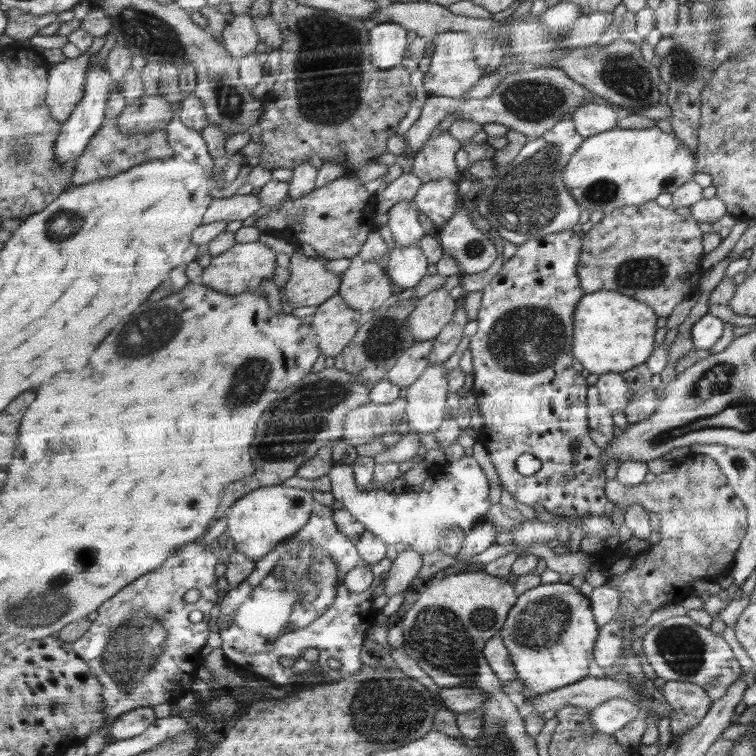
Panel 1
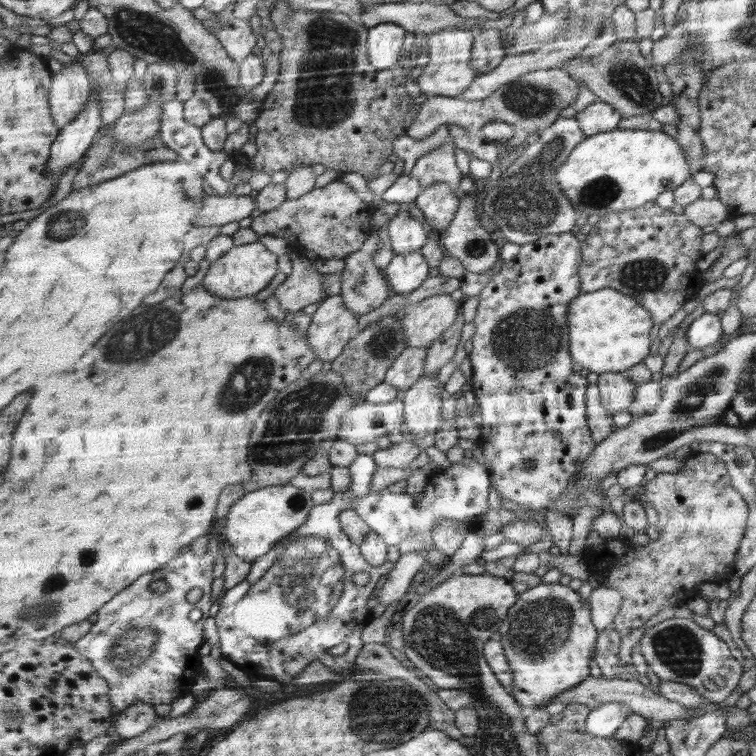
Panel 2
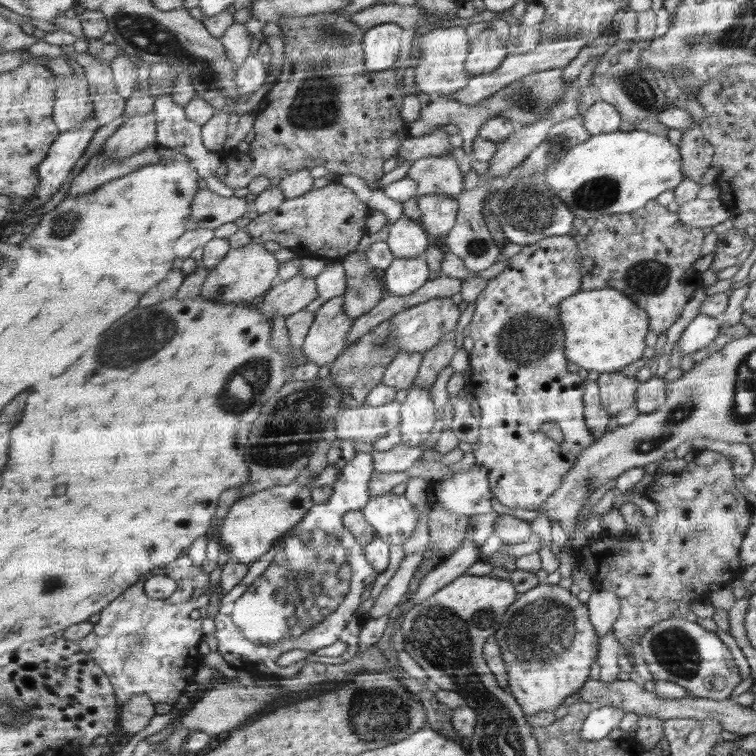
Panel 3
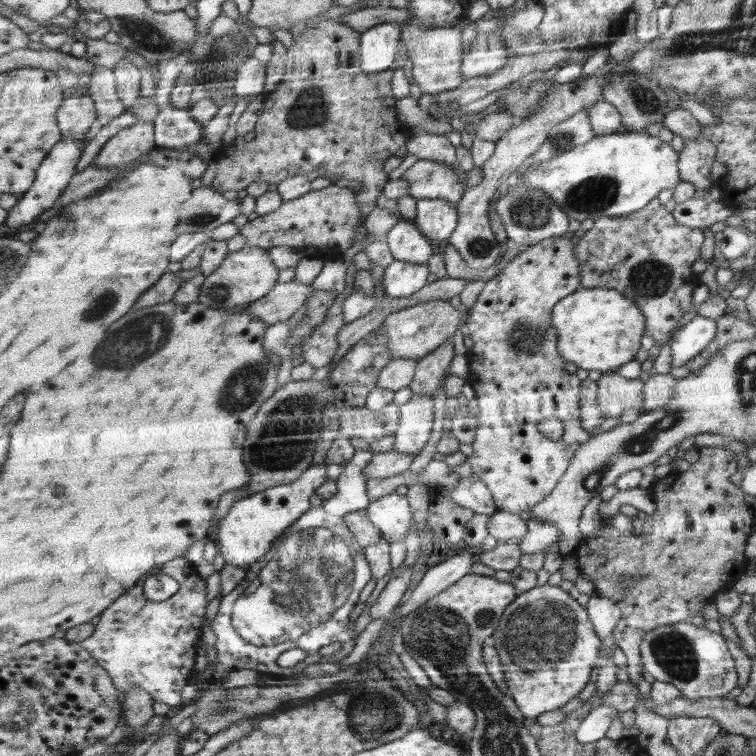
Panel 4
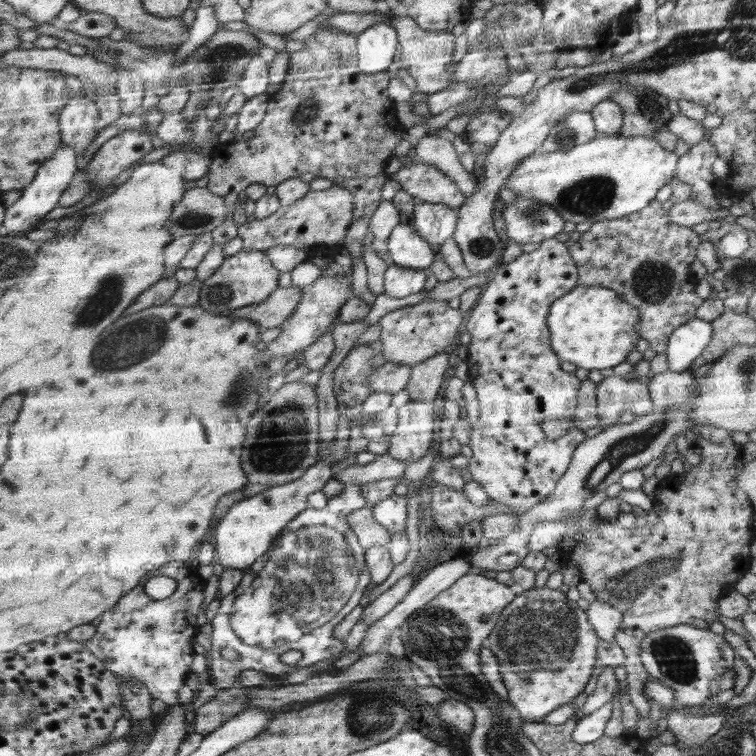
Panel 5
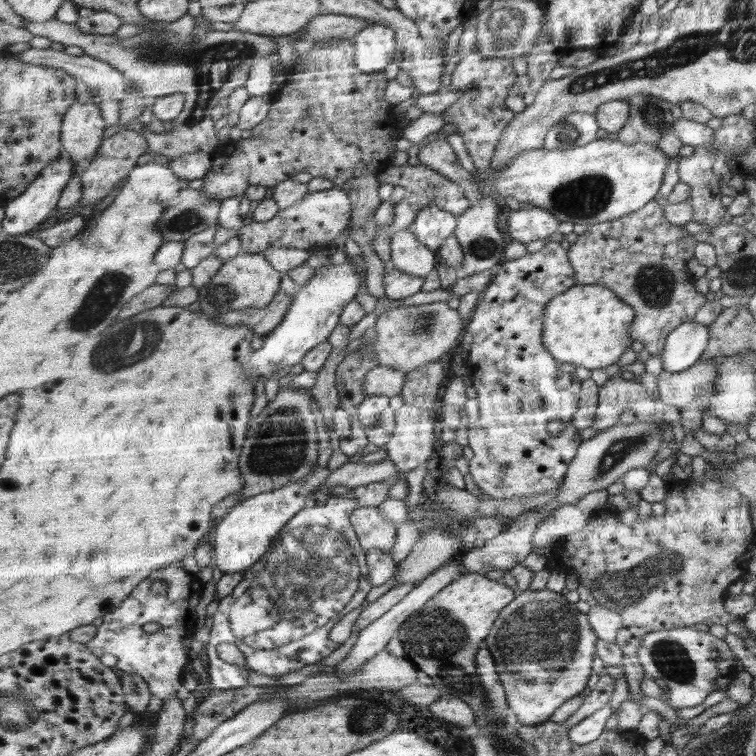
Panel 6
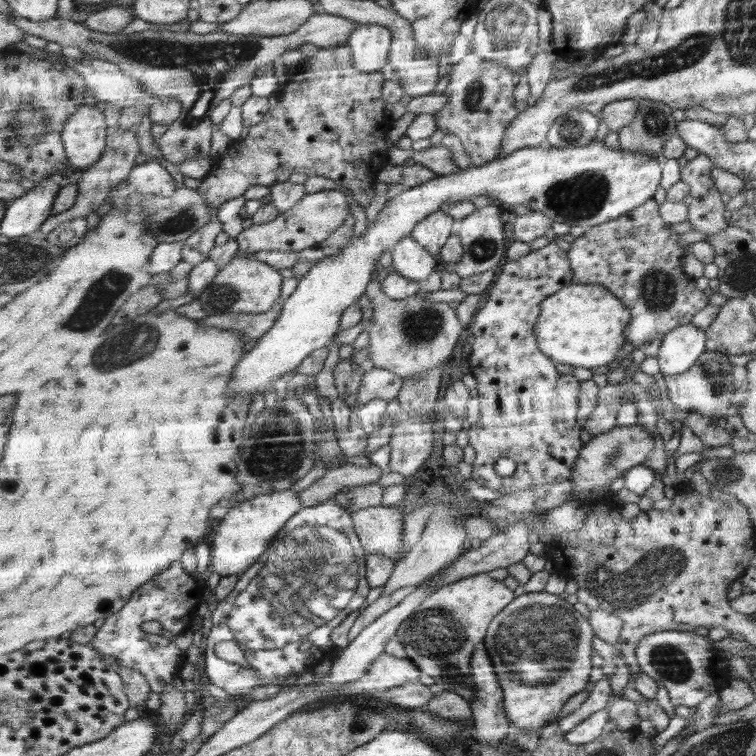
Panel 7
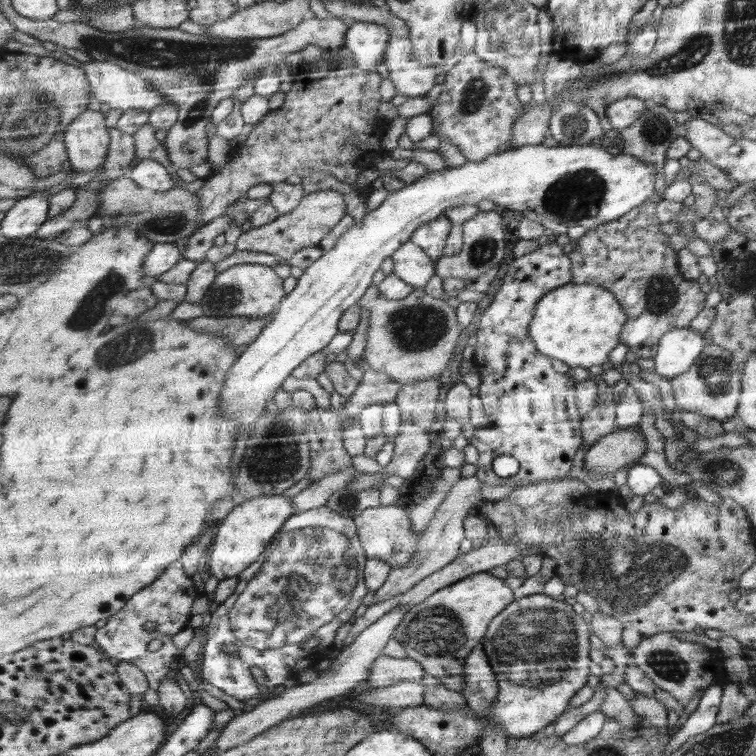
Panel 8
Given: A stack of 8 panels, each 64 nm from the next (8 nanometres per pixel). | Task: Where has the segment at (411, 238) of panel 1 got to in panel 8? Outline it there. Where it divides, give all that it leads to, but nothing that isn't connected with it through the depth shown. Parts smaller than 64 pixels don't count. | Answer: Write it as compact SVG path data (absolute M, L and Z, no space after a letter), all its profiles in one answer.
M411 241L400 247L390 258L394 263L393 273L416 289L424 288L435 275L433 260Z

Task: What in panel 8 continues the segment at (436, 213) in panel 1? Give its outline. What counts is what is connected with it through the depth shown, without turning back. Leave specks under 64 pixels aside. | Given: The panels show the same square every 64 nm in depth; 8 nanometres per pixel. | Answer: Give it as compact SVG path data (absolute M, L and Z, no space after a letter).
M442 214L420 227L411 236L410 241L412 244L416 244L418 248L422 248L424 252L427 252L433 262L441 260L447 247L447 240L451 235L451 226L451 220Z

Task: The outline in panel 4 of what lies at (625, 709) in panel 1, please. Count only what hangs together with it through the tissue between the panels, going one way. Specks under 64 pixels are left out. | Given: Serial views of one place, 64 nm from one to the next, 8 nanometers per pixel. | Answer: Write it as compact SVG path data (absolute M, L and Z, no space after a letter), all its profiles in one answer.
M600 705L592 709L576 729L575 737L579 743L600 741L606 736L612 721L621 713L616 708Z

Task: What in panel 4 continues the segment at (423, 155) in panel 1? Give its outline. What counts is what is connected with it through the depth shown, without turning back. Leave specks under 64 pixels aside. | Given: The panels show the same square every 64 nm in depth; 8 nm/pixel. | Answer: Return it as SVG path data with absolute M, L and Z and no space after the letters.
M418 160L400 180L408 182L415 199L444 199L456 203L463 198L459 176L446 164Z

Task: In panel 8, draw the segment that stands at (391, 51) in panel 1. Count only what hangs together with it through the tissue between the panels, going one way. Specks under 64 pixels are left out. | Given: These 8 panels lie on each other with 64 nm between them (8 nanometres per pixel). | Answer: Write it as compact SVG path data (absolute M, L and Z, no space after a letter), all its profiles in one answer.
M358 21L346 31L344 46L353 52L356 64L370 71L383 62L388 43L389 32L384 25Z

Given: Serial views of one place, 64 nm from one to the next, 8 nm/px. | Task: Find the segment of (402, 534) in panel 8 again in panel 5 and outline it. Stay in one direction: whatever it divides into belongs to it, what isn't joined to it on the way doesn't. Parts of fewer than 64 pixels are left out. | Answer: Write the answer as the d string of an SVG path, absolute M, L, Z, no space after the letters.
M370 506L351 512L347 516L347 523L356 534L362 551L378 545L386 546L391 542L391 532L375 521L374 512Z

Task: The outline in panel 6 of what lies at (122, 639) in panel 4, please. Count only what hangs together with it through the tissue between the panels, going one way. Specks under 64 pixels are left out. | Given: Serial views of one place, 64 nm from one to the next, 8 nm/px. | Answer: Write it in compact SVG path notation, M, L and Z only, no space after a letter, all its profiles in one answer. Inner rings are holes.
M178 561L178 564L172 564L172 568L162 568L160 572L156 572L156 576L150 576L152 580L144 582L133 594L128 598L120 610L112 612L111 615L103 618L104 622L99 626L99 632L95 640L88 643L87 646L95 652L99 657L104 654L112 654L116 656L119 661L117 662L116 669L122 672L129 672L130 674L139 674L148 681L149 691L158 696L158 698L166 699L171 698L177 694L176 690L182 686L180 684L180 670L184 674L186 664L191 662L188 656L188 648L184 646L186 638L192 638L194 632L194 620L196 620L196 604L200 600L200 590L198 590L197 574L186 572L182 568L183 562ZM161 581L167 584L165 594L157 595L152 592L151 588L154 582ZM148 622L158 622L160 630L154 634L148 634L144 630L144 624Z

